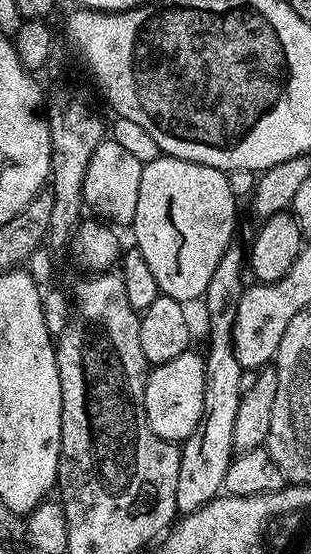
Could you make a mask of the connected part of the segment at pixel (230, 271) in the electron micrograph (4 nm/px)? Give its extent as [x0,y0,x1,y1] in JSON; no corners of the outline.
[175,243,246,515]

